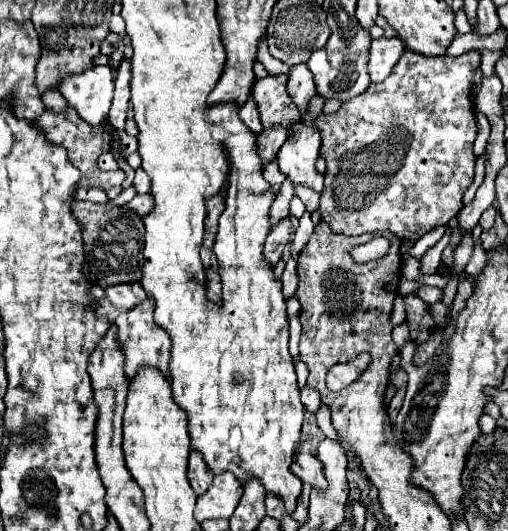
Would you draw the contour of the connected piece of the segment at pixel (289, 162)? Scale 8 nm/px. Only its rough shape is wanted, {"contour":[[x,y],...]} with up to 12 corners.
{"contour":[[313,96],[291,124],[277,162],[293,184],[323,192],[315,170],[325,98]]}

